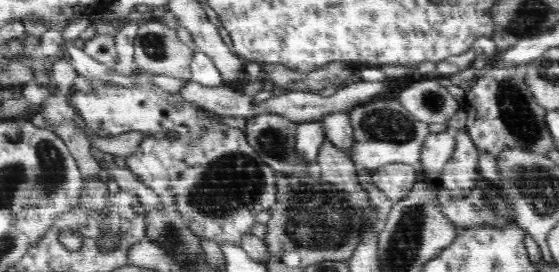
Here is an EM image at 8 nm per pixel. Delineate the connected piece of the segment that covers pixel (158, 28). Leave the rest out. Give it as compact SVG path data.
M152 18L138 26L133 44L133 59L146 72L186 81L191 79L193 50L180 40L176 29Z

